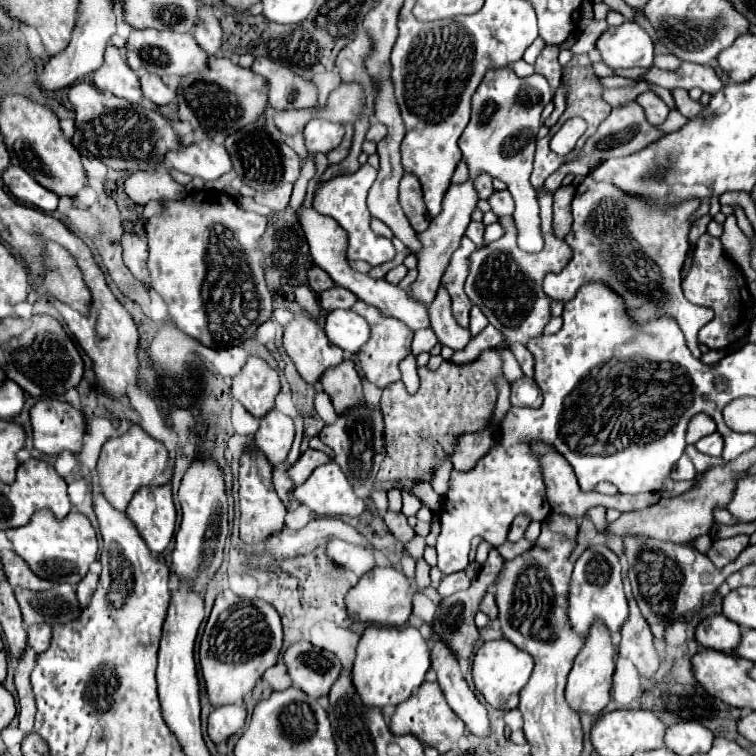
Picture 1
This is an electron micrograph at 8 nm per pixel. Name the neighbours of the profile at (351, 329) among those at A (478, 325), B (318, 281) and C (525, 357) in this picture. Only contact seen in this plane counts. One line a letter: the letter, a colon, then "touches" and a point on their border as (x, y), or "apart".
A: apart
B: apart
C: apart

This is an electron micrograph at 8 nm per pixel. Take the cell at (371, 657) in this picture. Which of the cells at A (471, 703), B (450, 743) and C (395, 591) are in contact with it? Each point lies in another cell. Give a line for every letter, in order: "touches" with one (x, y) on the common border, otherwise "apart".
A: touches (430, 657)
B: touches (409, 696)
C: touches (389, 626)

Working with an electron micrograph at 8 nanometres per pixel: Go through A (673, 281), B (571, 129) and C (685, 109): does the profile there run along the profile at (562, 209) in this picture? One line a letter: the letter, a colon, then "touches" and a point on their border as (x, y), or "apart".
A: touches (571, 212)
B: apart
C: apart

